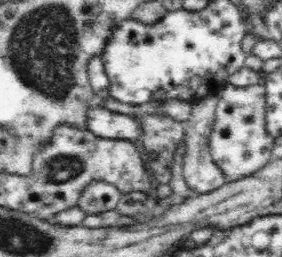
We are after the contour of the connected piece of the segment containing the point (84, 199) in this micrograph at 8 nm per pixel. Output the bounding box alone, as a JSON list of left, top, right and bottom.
[78,181,122,214]

